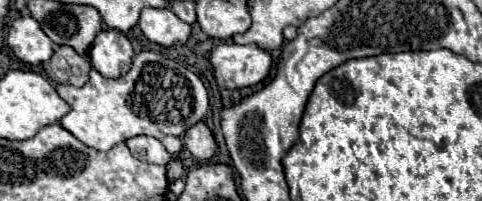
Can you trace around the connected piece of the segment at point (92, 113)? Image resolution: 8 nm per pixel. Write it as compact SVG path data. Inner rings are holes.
M163 52L135 54L133 66L125 74L125 80L111 80L91 70L87 84L81 88L71 84L57 84L55 88L57 94L71 106L59 124L85 146L103 152L139 134L147 134L157 140L165 138L167 134L181 136L209 110L209 96L201 78Z

